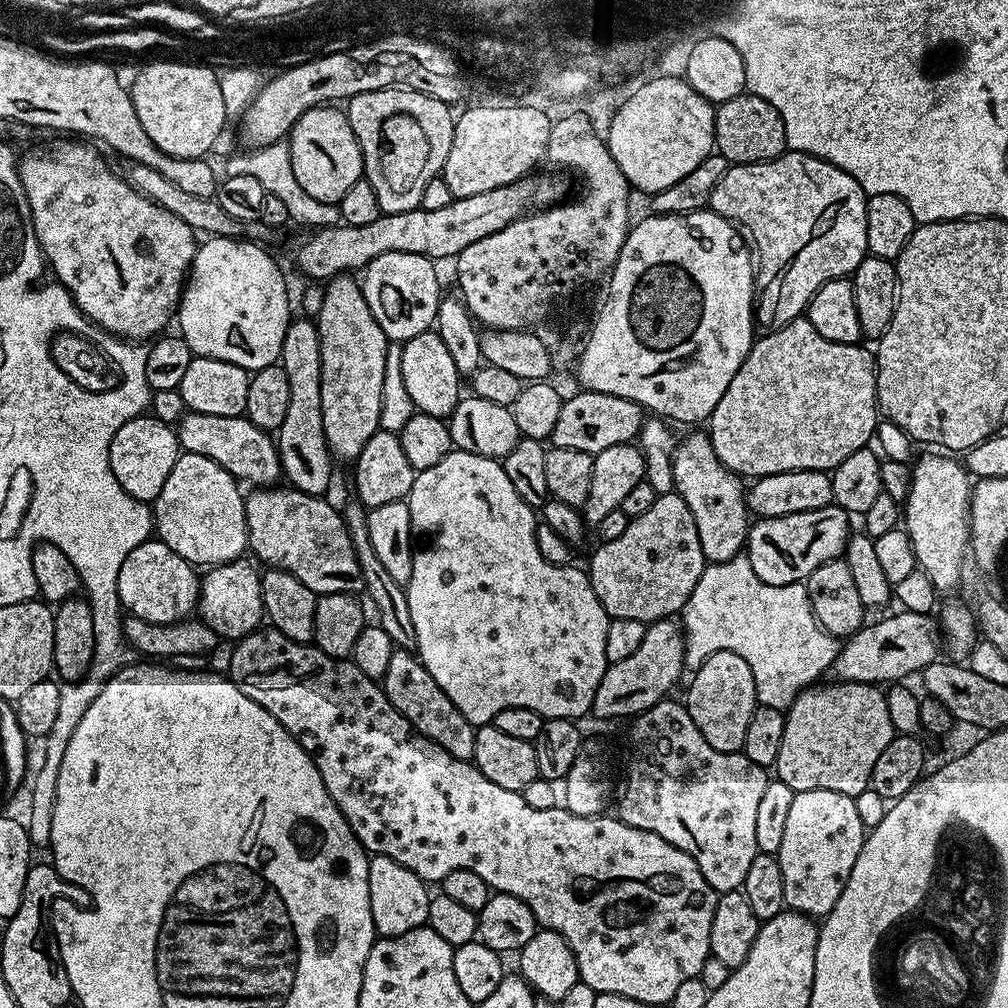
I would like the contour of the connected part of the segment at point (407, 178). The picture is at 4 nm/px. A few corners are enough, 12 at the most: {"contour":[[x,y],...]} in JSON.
{"contour":[[397,86],[347,101],[381,213],[420,207],[454,112]]}

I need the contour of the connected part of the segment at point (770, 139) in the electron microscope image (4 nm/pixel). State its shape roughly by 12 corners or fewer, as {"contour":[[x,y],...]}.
{"contour":[[751,94],[716,108],[715,151],[729,165],[788,148],[778,110]]}

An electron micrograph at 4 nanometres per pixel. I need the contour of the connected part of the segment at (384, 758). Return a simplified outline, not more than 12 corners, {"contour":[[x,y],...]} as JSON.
{"contour":[[271,626],[230,678],[365,852],[474,870],[582,983],[671,1005],[718,894],[615,815],[534,810],[351,659]]}

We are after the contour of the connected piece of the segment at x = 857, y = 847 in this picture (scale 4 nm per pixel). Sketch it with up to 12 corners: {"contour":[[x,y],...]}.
{"contour":[[796,793],[782,846],[785,905],[823,918],[858,862],[853,797]]}

